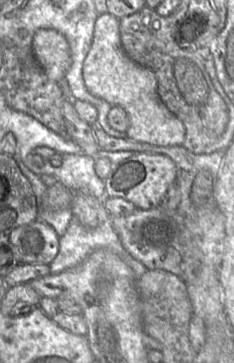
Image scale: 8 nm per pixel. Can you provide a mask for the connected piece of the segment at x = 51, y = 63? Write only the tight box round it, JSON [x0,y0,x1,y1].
[32,29,71,82]

